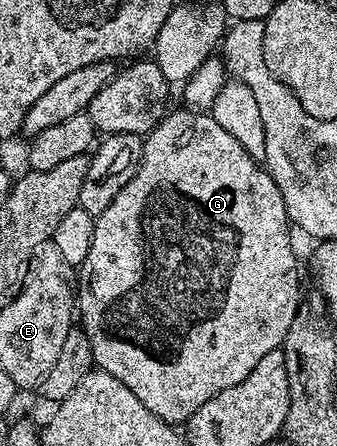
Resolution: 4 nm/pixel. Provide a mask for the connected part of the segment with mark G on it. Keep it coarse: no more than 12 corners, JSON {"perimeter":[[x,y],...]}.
{"perimeter":[[167,112],[95,220],[95,366],[175,427],[281,349],[284,195]]}

